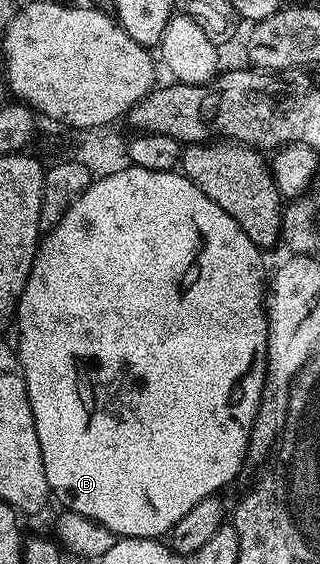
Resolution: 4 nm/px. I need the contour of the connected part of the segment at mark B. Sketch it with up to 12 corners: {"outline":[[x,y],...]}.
{"outline":[[178,170],[40,238],[50,494],[166,536],[248,462],[264,252]]}

